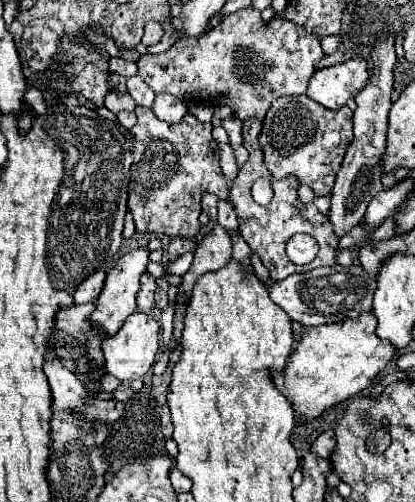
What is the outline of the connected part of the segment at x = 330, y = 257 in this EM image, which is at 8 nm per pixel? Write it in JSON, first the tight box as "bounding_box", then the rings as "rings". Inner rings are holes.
{"bounding_box":[230,120,338,282],"rings":[[[244,120],[242,124],[242,144],[244,148],[248,150],[250,158],[248,162],[238,170],[238,176],[234,180],[234,186],[230,190],[230,202],[234,204],[234,210],[238,214],[238,222],[240,222],[240,234],[242,238],[248,242],[248,246],[252,248],[252,252],[256,252],[264,266],[268,268],[270,272],[270,278],[272,282],[278,282],[278,280],[284,280],[288,278],[290,274],[296,274],[296,272],[308,272],[312,268],[320,268],[320,266],[332,266],[336,264],[336,246],[338,246],[338,236],[332,232],[332,224],[328,220],[328,216],[320,214],[318,208],[310,202],[310,204],[302,204],[298,200],[298,180],[294,176],[288,176],[288,180],[274,180],[272,174],[268,172],[268,168],[264,168],[264,152],[262,148],[258,146],[258,138],[260,138],[260,128],[262,128],[262,120]],[[256,178],[268,178],[272,182],[272,188],[274,188],[274,198],[270,204],[266,206],[258,206],[254,200],[252,200],[252,194],[250,194],[250,188],[254,184]],[[296,232],[306,232],[310,236],[316,238],[320,250],[318,250],[318,256],[306,264],[306,266],[296,266],[288,260],[286,256],[286,242],[292,234]]]}

